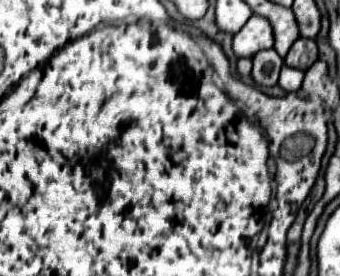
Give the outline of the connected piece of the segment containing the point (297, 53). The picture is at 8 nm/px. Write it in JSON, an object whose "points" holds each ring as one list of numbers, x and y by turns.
{"points":[[299,38,285,56,285,64,297,70,307,70,307,66,311,66,315,60,317,60,317,44,315,40,307,38]]}

